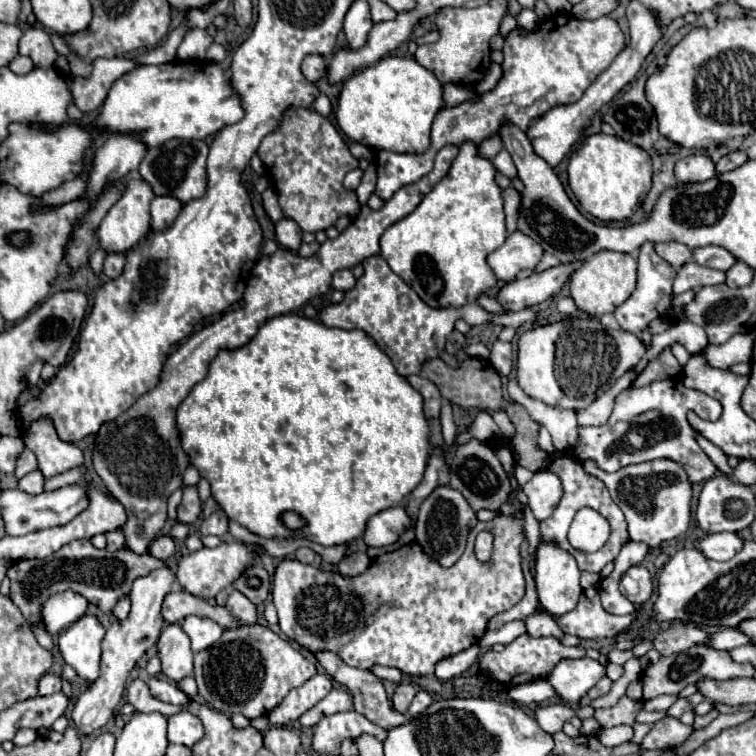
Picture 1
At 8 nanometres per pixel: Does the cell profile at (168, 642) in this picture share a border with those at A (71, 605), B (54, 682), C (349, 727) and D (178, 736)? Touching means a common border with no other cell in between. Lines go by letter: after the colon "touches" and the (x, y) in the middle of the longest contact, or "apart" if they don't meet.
A: apart
B: apart
C: apart
D: apart

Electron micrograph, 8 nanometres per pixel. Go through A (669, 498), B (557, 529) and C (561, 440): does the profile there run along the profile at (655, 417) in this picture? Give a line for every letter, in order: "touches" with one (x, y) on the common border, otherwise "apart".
A: touches (641, 462)
B: touches (575, 458)
C: touches (578, 439)

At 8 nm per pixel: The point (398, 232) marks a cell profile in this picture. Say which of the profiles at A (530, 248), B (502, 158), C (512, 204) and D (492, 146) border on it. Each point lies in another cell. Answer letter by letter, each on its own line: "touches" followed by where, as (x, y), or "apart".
A: touches (489, 254)
B: touches (492, 165)
C: touches (503, 212)
D: touches (482, 156)

